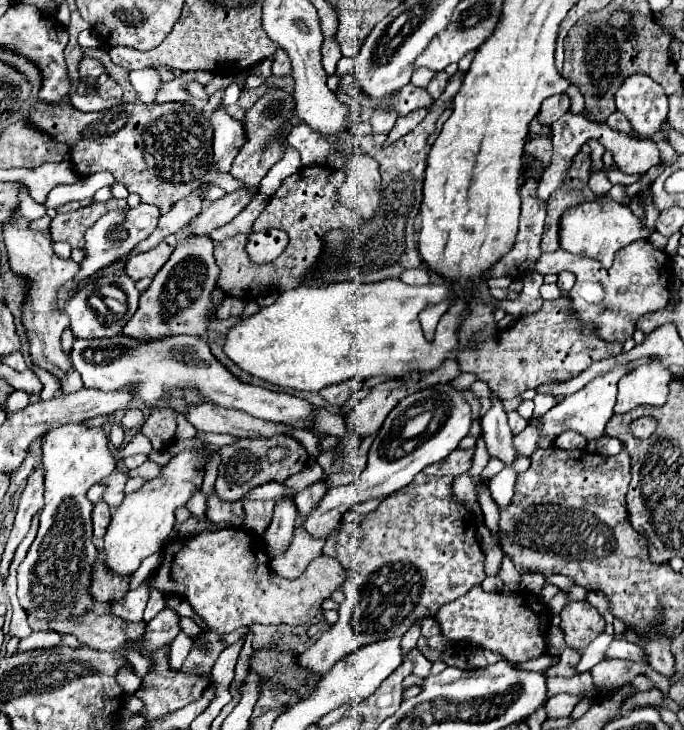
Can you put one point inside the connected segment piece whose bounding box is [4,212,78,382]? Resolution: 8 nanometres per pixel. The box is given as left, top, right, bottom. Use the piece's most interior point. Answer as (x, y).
(30, 256)

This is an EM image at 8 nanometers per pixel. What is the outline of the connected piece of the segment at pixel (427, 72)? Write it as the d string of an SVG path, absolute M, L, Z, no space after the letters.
M427 68L416 69L411 77L411 83L419 88L425 89L435 72Z

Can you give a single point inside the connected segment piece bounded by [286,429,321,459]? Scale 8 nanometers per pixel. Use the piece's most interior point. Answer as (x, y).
(310, 441)

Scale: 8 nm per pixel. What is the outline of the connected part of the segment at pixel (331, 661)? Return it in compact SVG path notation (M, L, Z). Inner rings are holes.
M418 474L412 484L408 484L406 488L402 488L402 490L398 490L396 494L388 496L386 500L382 500L380 506L378 506L374 512L370 512L370 514L364 516L364 524L360 524L360 526L350 534L350 542L348 542L348 550L350 550L350 554L352 554L352 570L350 570L350 574L348 574L348 578L346 578L346 582L344 582L346 600L344 600L344 602L340 604L340 608L338 608L340 618L338 618L338 622L336 622L330 630L326 630L326 632L320 636L320 640L318 640L314 646L310 646L306 652L300 654L300 658L298 658L298 666L300 666L300 668L322 676L322 674L326 674L338 660L346 658L348 654L356 652L358 648L368 646L368 644L374 644L374 642L380 642L380 640L386 640L386 638L404 636L404 634L408 632L408 628L410 628L414 622L418 622L420 618L426 618L426 616L434 616L442 604L448 604L448 602L452 602L452 600L456 600L456 598L460 598L460 596L464 596L472 586L482 584L482 580L486 578L486 574L484 574L484 552L480 550L480 544L476 542L476 520L474 520L474 516L472 516L462 504L458 504L458 502L454 500L452 482L454 482L452 476L424 476L424 474Z

